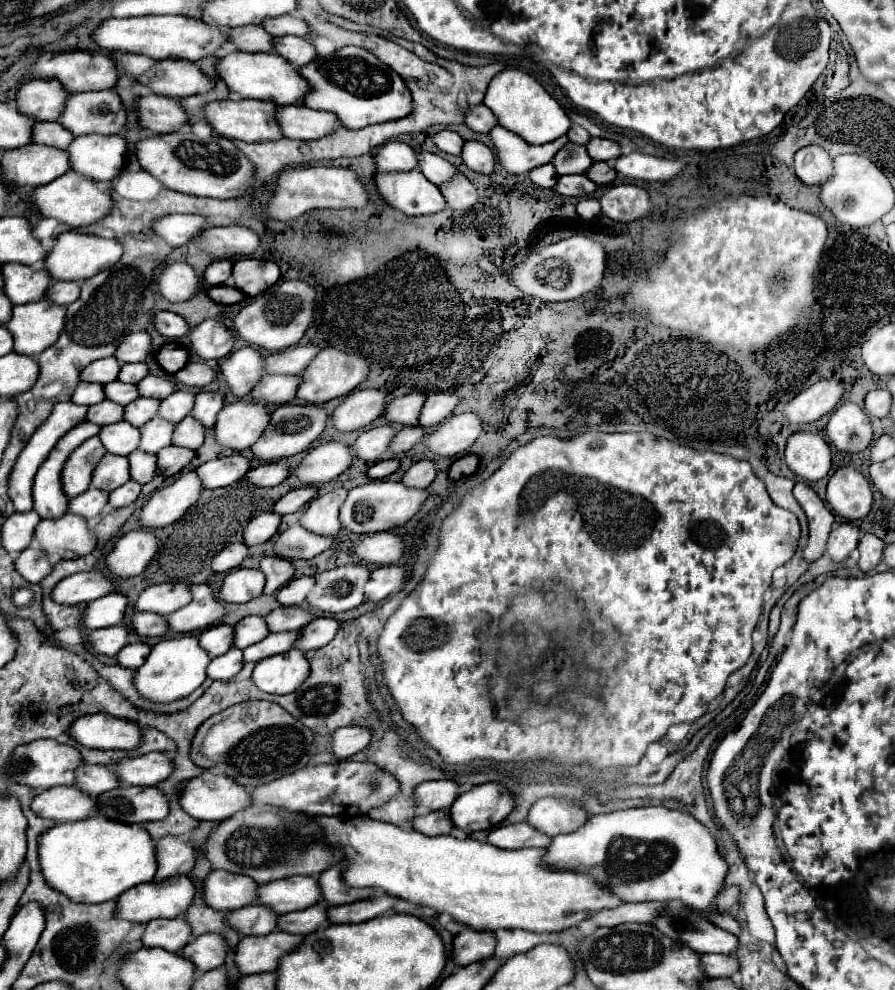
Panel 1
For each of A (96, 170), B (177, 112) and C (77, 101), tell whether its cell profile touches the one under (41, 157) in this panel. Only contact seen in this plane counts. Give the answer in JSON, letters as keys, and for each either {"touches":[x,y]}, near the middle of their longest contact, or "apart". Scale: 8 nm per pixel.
{"A":{"touches":[68,159]},"B":"apart","C":"apart"}

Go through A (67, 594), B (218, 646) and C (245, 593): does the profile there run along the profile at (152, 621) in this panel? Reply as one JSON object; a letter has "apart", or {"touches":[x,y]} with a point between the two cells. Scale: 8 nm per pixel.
{"A":"apart","B":"apart","C":"apart"}

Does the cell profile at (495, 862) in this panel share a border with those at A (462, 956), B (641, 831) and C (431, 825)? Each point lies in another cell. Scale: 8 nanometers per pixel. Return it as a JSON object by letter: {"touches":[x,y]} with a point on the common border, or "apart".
{"A":{"touches":[479,929]},"B":{"touches":[583,872]},"C":{"touches":[429,835]}}

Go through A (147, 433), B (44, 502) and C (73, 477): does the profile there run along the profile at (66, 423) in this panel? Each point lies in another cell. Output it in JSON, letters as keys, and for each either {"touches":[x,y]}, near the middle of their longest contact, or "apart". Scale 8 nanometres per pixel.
{"A":"apart","B":{"touches":[46,459]},"C":"apart"}

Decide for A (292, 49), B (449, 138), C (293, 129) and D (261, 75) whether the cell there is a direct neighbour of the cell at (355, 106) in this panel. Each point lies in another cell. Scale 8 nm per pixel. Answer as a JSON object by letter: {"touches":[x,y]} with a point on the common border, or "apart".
{"A":{"touches":[308,63]},"B":"apart","C":{"touches":[325,110]},"D":{"touches":[306,81]}}

